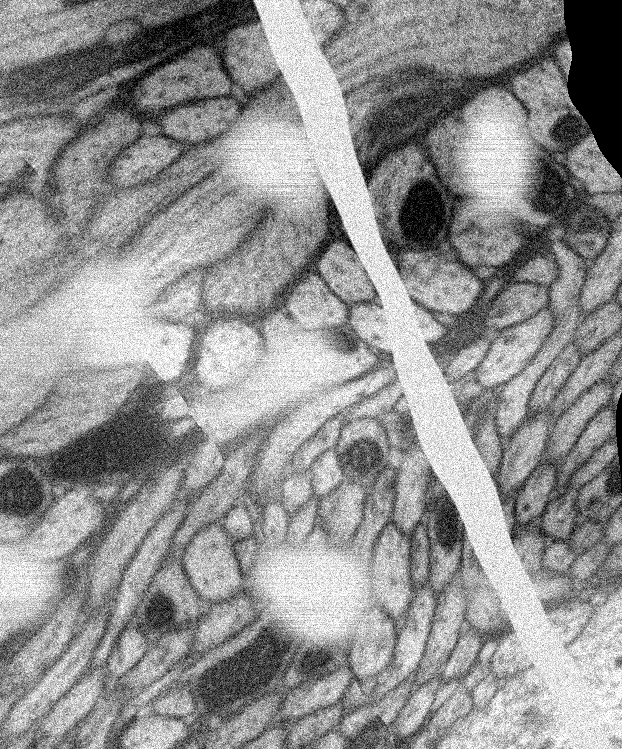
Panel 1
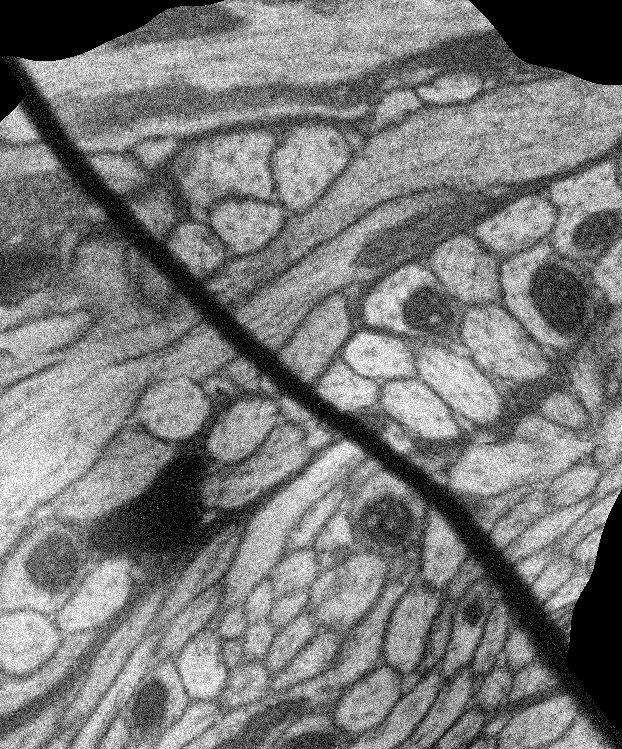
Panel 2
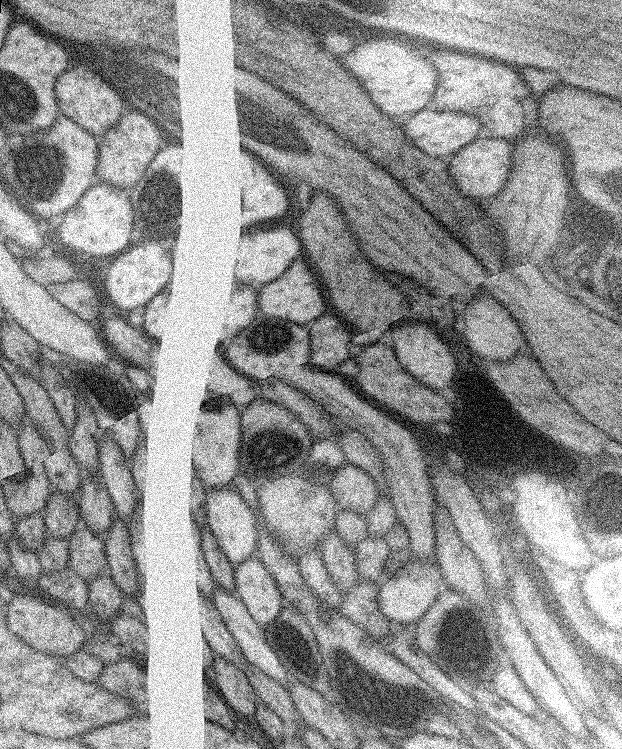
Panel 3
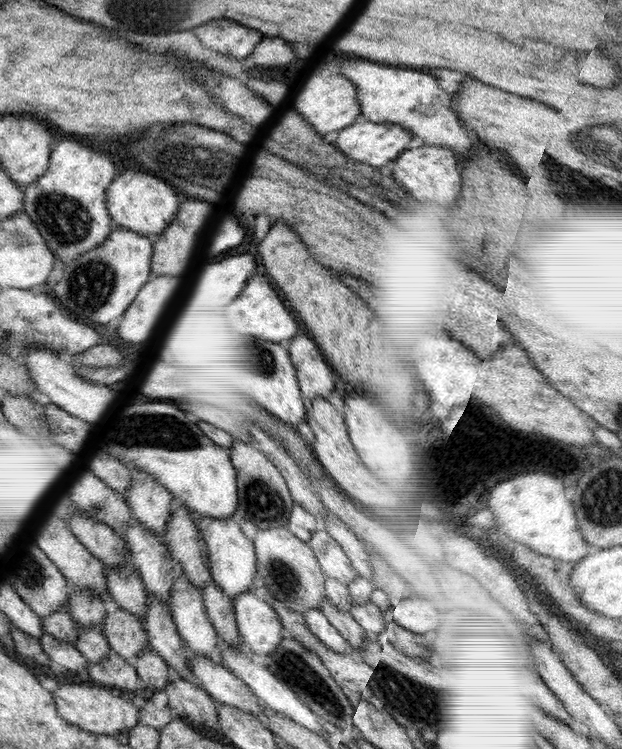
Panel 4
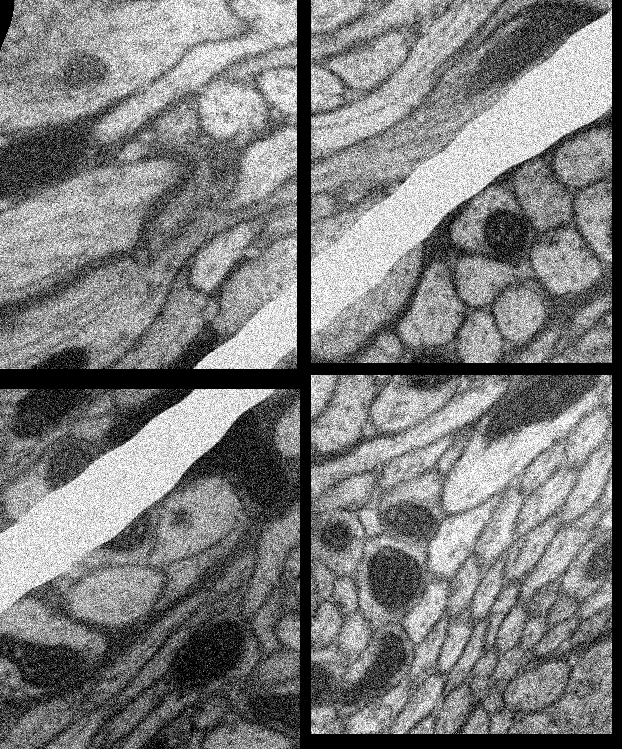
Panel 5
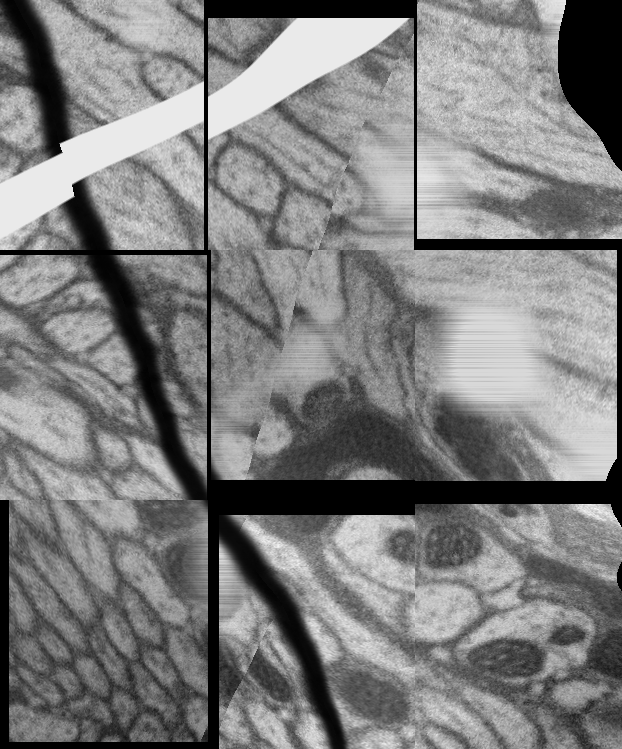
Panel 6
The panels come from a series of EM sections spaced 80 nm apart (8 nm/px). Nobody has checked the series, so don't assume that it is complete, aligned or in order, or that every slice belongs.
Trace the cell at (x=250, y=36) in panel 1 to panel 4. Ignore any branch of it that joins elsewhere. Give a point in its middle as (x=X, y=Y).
(x=328, y=102)

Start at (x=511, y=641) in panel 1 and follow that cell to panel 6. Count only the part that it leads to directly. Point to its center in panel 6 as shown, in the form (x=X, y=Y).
(x=41, y=733)

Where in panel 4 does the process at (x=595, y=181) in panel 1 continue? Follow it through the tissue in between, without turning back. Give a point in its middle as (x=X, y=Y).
(x=15, y=257)

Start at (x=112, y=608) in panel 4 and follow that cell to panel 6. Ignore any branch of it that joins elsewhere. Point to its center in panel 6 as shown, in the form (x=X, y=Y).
(x=91, y=674)

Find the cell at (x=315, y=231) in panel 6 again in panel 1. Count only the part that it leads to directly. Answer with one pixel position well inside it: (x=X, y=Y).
(x=147, y=157)

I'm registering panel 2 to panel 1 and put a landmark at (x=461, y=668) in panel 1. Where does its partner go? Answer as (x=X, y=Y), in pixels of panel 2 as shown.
(x=464, y=736)

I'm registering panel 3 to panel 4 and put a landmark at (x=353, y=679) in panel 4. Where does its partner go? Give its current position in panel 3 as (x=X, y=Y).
(x=334, y=645)

